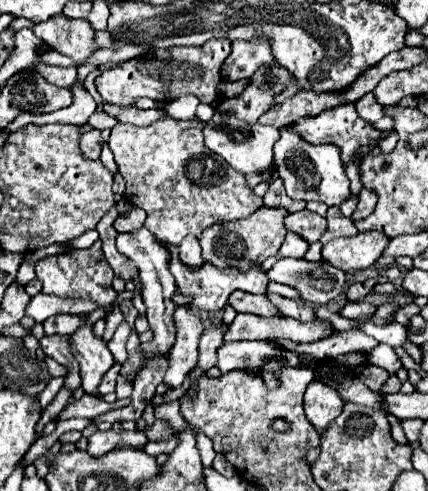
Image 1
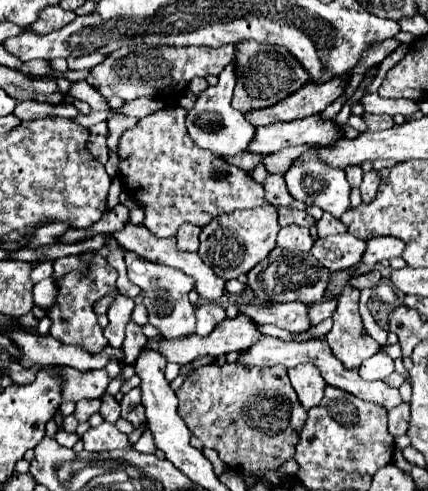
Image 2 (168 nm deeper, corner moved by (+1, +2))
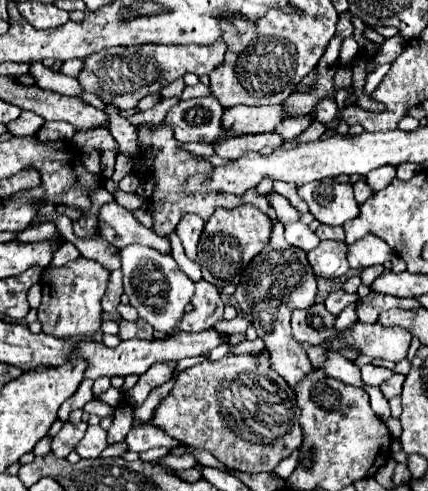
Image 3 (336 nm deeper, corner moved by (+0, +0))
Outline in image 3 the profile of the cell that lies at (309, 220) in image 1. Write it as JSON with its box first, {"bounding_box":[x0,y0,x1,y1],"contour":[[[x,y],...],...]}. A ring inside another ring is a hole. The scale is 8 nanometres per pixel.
{"bounding_box":[268,194,300,226],"contour":[[[272,194],[272,196],[268,198],[268,202],[270,202],[270,206],[276,210],[276,216],[278,216],[278,220],[280,220],[284,226],[300,220],[300,212],[296,212],[296,208],[292,208],[292,204],[290,204],[284,196]]]}

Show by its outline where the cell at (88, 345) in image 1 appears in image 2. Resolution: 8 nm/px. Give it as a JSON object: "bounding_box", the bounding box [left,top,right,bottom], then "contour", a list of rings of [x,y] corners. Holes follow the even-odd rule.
{"bounding_box":[47,252,117,350],"contour":[[[99,252],[87,254],[85,260],[87,260],[85,274],[83,272],[69,272],[57,284],[55,304],[47,310],[47,316],[51,318],[49,334],[65,344],[83,346],[87,350],[103,350],[103,346],[107,346],[107,338],[103,336],[103,328],[97,324],[97,314],[93,312],[93,306],[97,300],[101,300],[103,296],[107,296],[109,292],[115,290],[117,270],[113,266],[109,266]]]}

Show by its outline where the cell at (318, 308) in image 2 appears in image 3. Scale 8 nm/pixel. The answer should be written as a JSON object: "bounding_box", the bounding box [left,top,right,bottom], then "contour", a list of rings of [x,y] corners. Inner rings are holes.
{"bounding_box":[326,290,358,316],"contour":[[[336,290],[336,292],[332,292],[328,298],[326,298],[326,310],[330,312],[330,314],[334,314],[334,316],[338,316],[350,302],[356,302],[358,300],[358,294],[346,294],[344,290]]]}

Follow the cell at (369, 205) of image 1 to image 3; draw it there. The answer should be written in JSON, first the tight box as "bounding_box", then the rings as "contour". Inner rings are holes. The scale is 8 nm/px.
{"bounding_box":[366,166,396,192],"contour":[[[384,166],[384,168],[376,168],[366,176],[366,184],[370,184],[372,192],[380,192],[382,188],[386,188],[396,176],[396,168],[394,166]]]}

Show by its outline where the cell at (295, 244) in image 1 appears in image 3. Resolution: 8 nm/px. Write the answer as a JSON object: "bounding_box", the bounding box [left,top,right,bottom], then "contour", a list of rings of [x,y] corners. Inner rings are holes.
{"bounding_box":[284,222,320,252],"contour":[[[296,222],[296,224],[288,224],[286,226],[286,232],[284,232],[288,244],[304,250],[304,252],[310,252],[312,248],[316,248],[320,244],[318,236],[302,222]]]}

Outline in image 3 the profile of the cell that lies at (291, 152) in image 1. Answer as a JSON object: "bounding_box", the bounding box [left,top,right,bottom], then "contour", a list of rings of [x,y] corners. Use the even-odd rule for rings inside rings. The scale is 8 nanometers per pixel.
{"bounding_box":[298,180,360,226],"contour":[[[316,180],[312,184],[302,184],[298,192],[322,224],[342,226],[360,212],[352,194],[352,184],[344,186],[334,180]]]}

